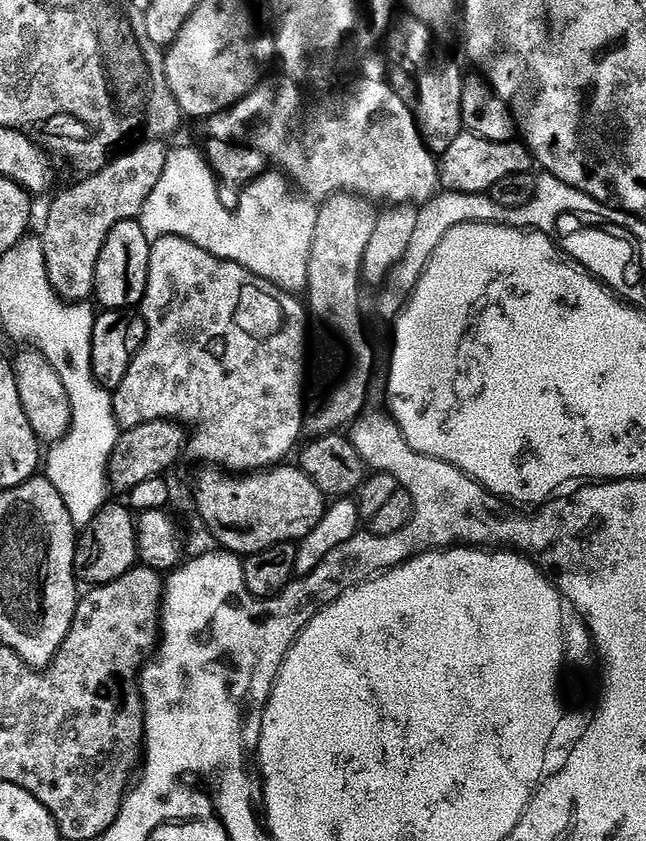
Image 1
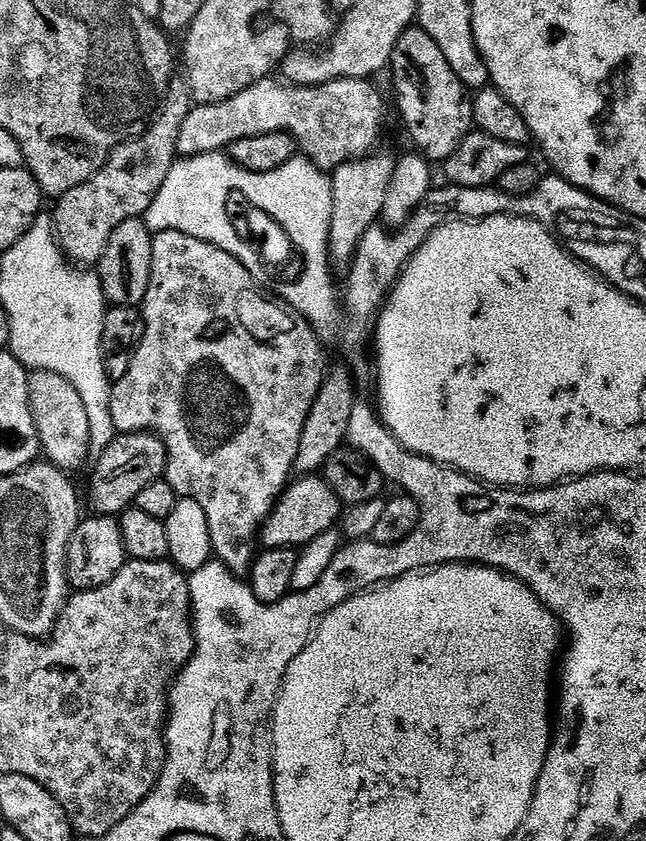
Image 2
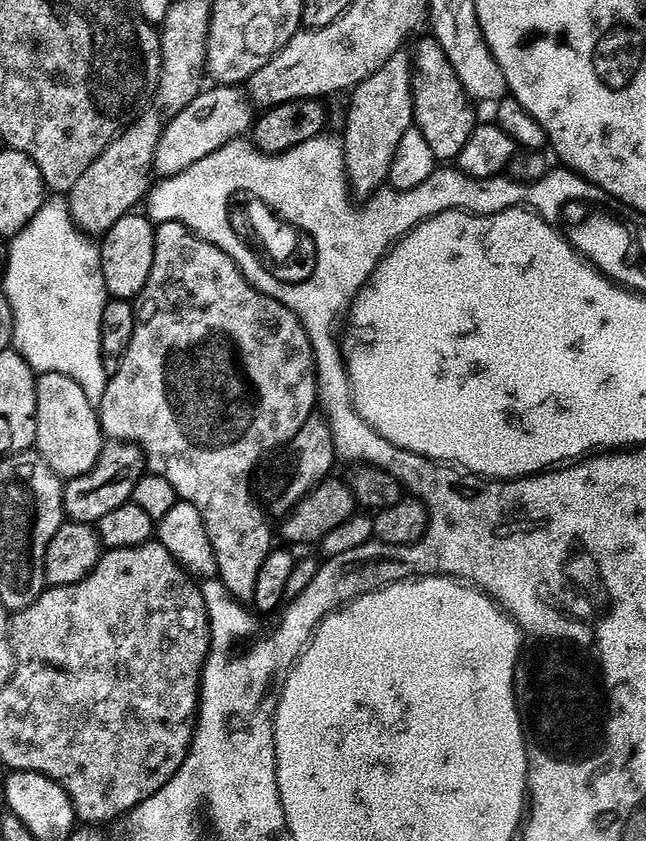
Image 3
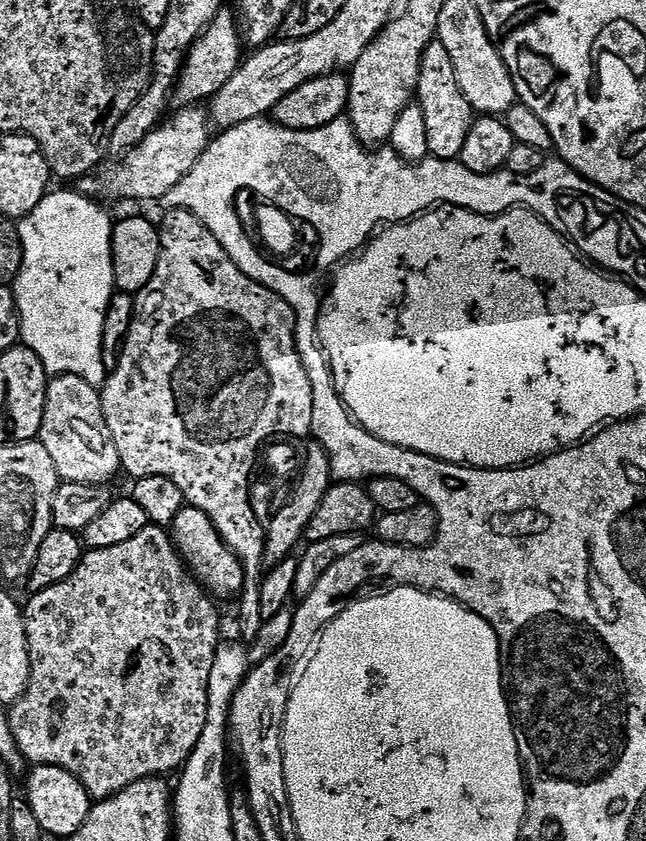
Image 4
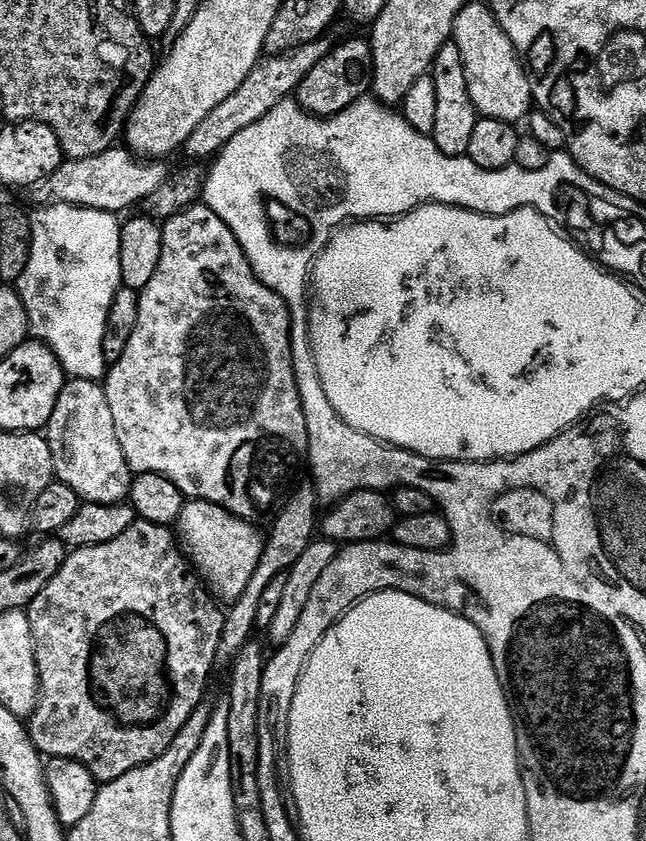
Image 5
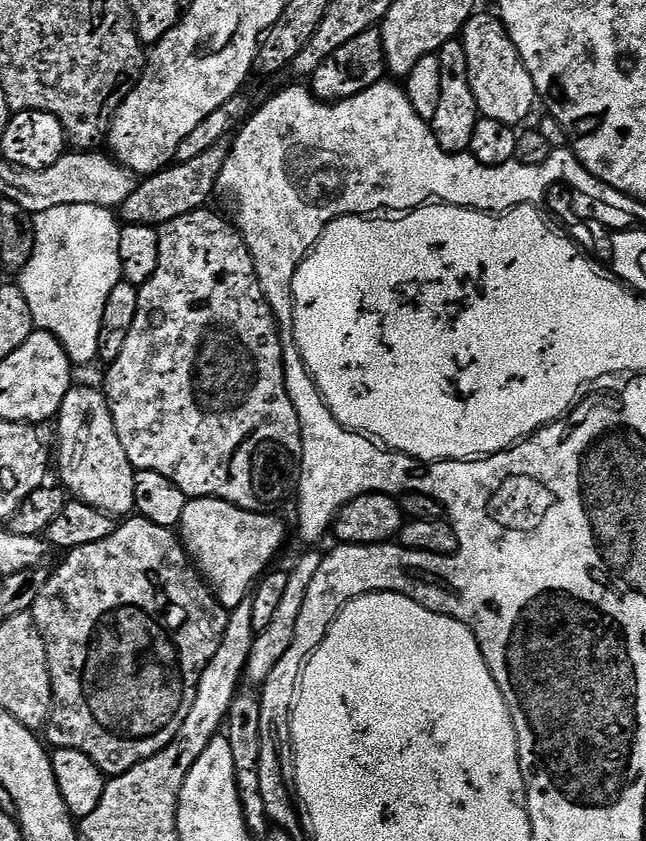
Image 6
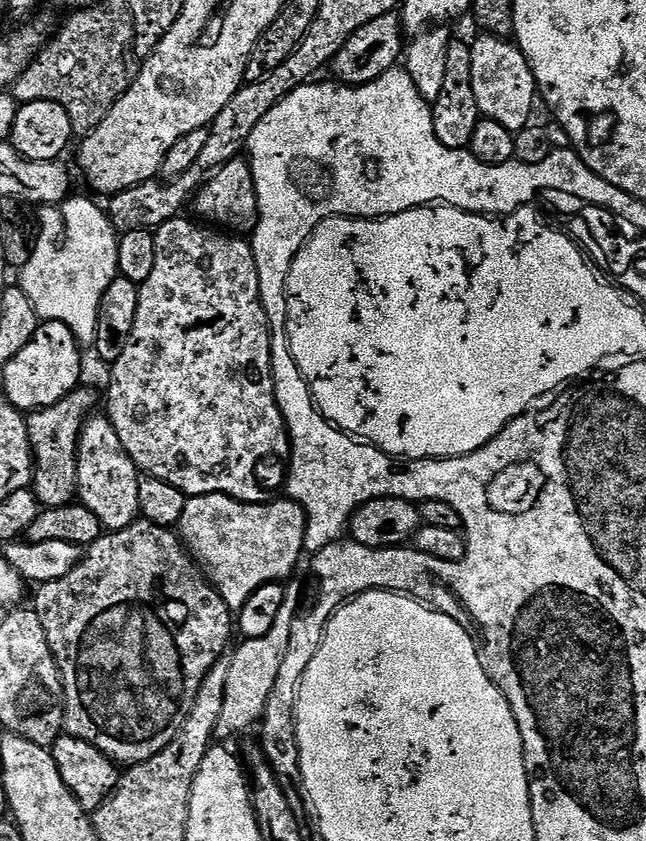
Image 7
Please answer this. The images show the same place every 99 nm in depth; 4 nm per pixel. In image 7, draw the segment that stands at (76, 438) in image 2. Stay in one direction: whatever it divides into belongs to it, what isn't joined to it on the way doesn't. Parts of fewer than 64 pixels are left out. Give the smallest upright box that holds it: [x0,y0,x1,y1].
[76,414,141,532]

